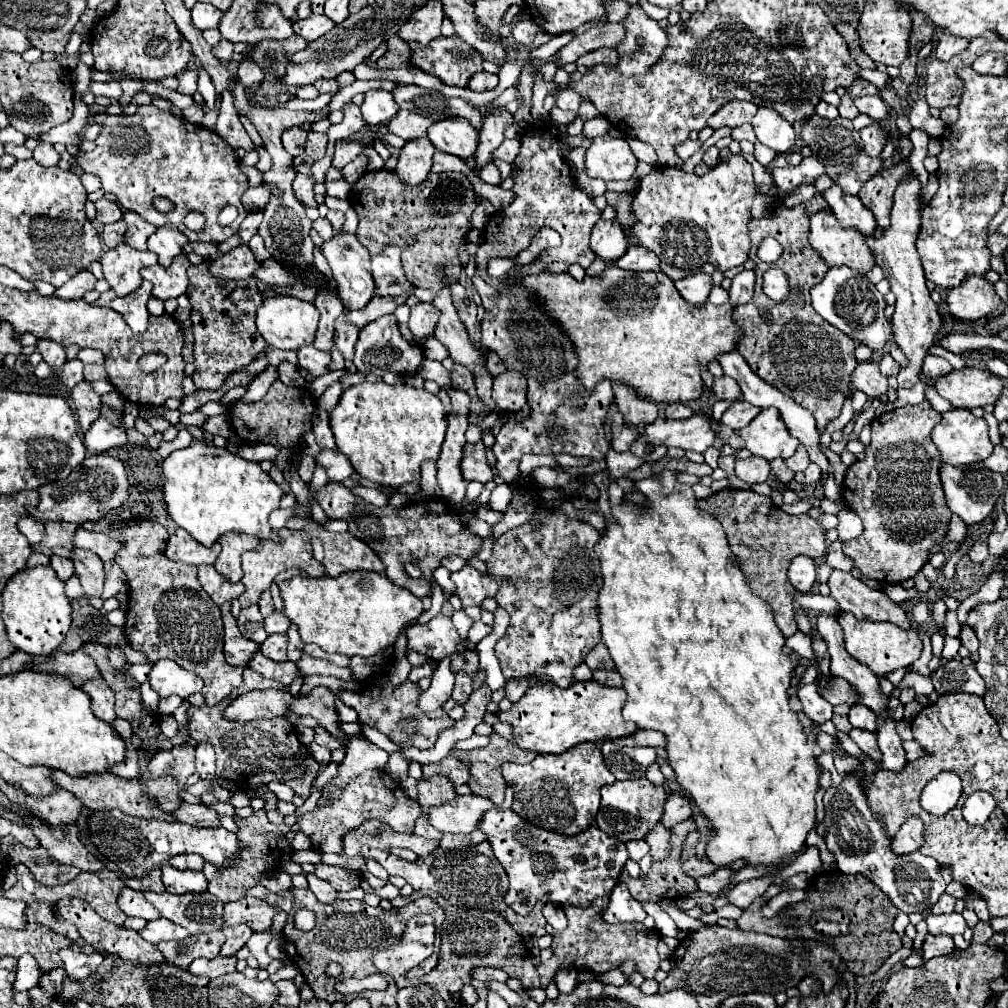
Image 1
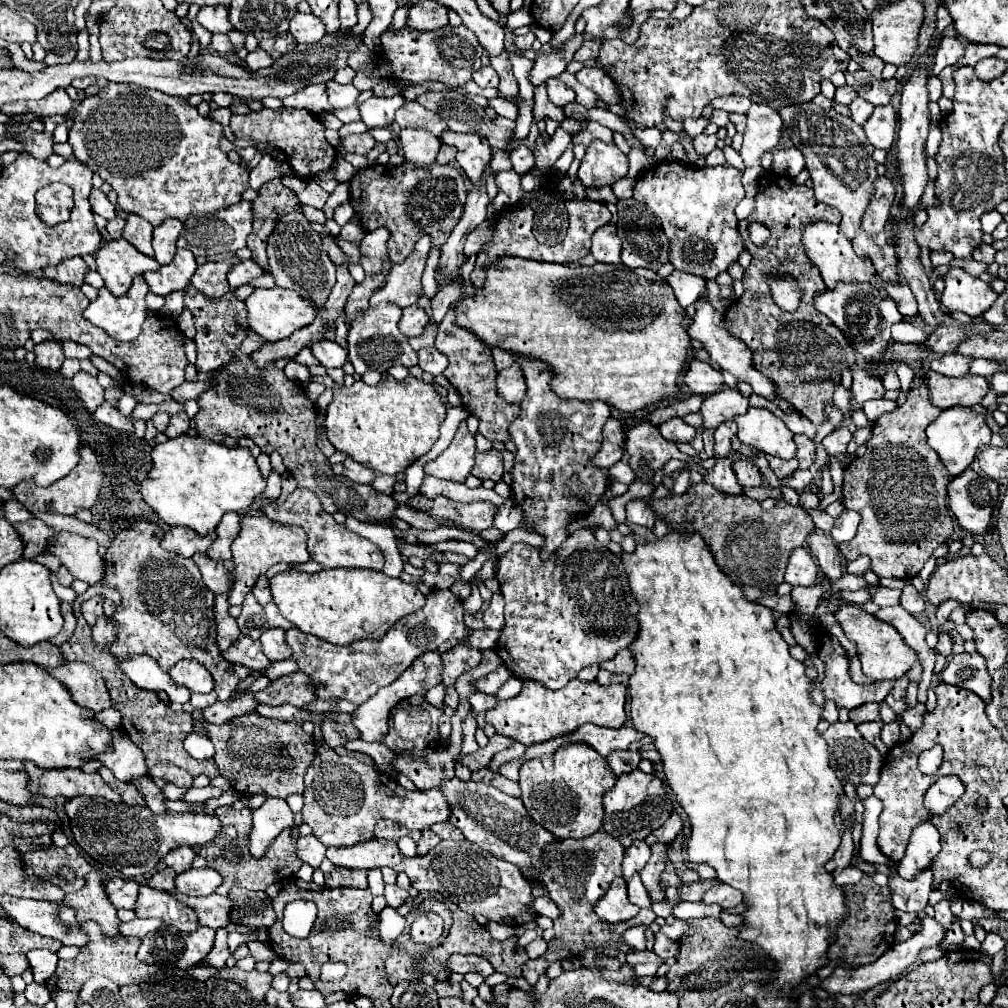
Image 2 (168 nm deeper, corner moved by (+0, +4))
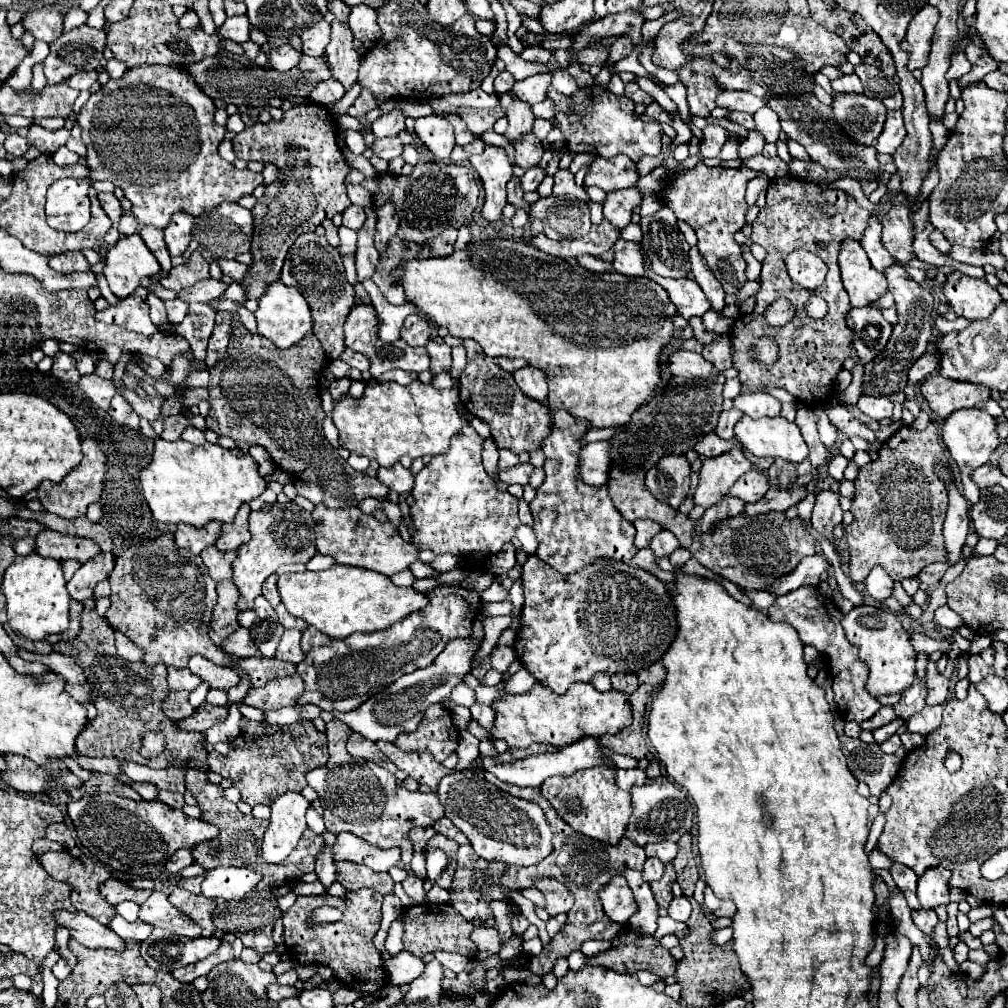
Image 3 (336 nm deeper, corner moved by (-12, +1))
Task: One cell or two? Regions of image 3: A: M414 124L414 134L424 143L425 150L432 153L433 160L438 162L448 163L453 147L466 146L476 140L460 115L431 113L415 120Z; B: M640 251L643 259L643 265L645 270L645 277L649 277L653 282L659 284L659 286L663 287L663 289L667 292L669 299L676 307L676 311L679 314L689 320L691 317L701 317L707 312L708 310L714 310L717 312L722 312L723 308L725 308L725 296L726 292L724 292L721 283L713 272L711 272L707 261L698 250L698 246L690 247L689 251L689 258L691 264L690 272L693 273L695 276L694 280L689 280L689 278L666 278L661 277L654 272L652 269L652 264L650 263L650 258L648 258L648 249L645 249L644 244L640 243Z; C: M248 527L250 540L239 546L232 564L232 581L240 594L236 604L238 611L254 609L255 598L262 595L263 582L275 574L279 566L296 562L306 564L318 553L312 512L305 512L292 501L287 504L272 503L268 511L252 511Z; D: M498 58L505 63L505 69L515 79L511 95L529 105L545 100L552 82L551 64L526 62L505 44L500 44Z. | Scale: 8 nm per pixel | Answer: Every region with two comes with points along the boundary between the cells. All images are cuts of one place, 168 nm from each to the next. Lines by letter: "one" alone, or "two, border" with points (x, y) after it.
A: two, border (443, 117), (449, 121), (453, 128), (456, 144)
B: two, border (694, 279), (704, 294), (712, 308)
C: one
D: two, border (550, 72), (535, 74), (515, 81)

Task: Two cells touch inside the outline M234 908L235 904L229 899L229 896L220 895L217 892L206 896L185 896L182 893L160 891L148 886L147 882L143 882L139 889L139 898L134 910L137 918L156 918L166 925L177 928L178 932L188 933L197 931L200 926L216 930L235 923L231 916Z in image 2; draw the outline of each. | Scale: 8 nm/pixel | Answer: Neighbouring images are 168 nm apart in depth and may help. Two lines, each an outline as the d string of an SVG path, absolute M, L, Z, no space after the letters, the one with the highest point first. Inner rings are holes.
M141 883L135 914L137 918L156 918L166 925L177 928L178 932L188 933L200 929L200 918L196 909L180 901L174 892L160 891Z
M213 892L206 896L185 896L182 893L174 893L180 901L186 902L192 909L196 909L200 926L210 927L216 930L227 927L235 923L231 916L235 904L229 896L224 896Z

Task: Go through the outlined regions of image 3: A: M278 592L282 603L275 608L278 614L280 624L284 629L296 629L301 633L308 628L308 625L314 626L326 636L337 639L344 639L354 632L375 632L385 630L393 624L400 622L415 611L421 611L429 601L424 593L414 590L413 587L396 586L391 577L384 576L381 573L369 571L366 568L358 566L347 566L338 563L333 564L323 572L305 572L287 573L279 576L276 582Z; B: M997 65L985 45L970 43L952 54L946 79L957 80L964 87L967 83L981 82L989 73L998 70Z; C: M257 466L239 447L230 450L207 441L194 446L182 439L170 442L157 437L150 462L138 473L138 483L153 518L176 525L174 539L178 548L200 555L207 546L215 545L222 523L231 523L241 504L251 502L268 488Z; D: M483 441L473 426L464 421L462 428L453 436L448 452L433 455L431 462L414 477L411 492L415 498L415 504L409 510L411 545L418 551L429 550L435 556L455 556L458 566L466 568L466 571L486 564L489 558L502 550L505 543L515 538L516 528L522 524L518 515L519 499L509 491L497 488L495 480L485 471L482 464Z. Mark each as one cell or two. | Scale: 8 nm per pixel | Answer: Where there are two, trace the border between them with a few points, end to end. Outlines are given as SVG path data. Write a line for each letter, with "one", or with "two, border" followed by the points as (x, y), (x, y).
A: two, border (282, 602), (291, 614), (301, 617), (308, 624)
B: two, border (963, 50), (970, 64), (970, 69), (958, 81)
C: two, border (221, 523), (218, 519), (210, 519), (198, 526), (183, 521), (176, 525)
D: one

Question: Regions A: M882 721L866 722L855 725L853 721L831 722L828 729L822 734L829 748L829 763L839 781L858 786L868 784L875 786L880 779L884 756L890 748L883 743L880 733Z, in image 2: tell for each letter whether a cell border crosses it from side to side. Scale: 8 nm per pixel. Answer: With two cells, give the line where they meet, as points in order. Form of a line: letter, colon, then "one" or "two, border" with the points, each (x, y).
A: two, border (856, 725), (856, 730), (883, 756)

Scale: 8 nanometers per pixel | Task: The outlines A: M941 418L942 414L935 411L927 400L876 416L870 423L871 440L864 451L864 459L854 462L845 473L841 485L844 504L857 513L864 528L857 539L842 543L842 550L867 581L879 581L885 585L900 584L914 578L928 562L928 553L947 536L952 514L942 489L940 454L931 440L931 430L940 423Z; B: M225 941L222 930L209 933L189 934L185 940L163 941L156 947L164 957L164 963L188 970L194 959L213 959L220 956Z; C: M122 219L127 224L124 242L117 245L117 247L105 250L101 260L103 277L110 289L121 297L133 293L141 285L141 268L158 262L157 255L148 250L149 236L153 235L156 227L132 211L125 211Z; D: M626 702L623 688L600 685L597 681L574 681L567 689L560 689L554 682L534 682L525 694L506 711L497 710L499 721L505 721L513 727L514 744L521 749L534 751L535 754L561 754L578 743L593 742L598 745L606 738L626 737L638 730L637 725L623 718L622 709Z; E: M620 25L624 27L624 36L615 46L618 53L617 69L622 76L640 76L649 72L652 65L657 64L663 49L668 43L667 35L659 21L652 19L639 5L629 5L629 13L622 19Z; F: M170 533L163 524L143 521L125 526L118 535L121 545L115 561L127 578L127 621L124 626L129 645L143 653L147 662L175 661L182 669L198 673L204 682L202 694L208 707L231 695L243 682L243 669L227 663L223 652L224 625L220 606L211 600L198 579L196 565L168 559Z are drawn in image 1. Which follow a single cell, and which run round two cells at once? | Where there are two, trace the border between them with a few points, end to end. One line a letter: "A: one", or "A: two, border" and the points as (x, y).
A: one
B: one
C: two, border (123, 242), (137, 249), (147, 250)
D: one
E: one
F: one

